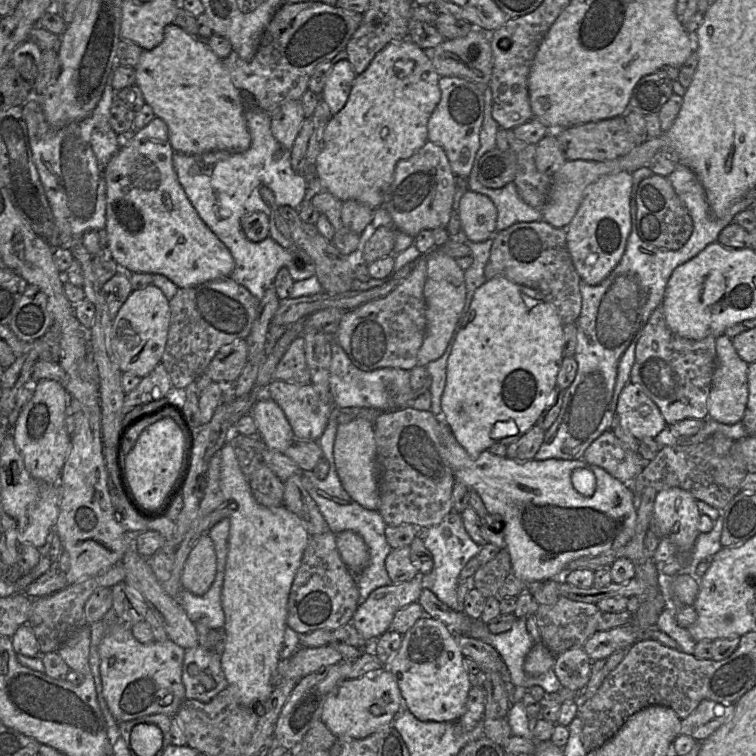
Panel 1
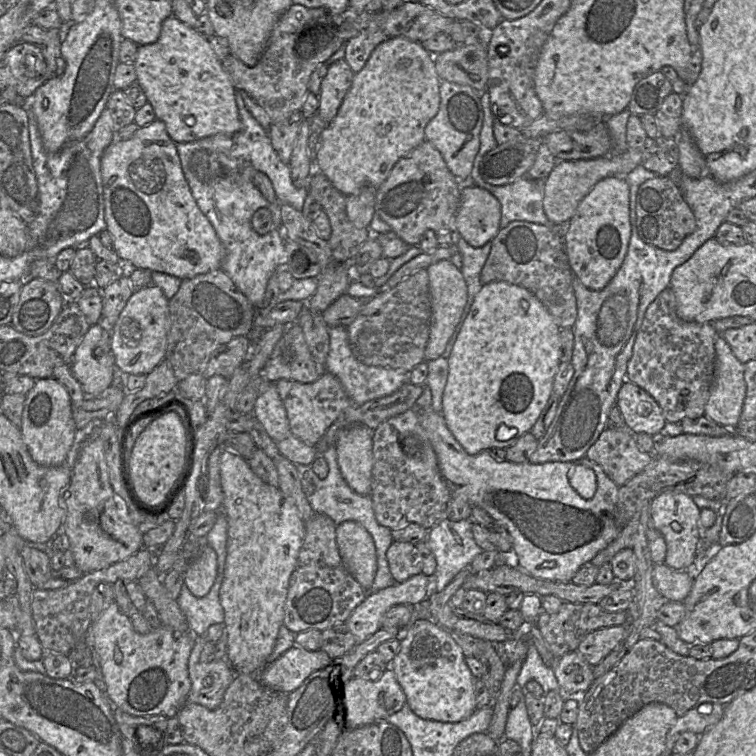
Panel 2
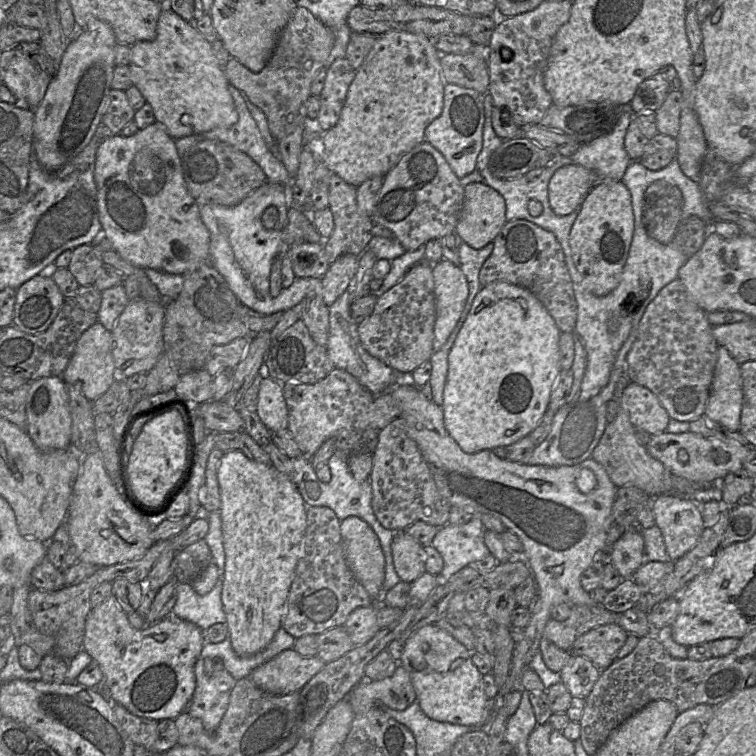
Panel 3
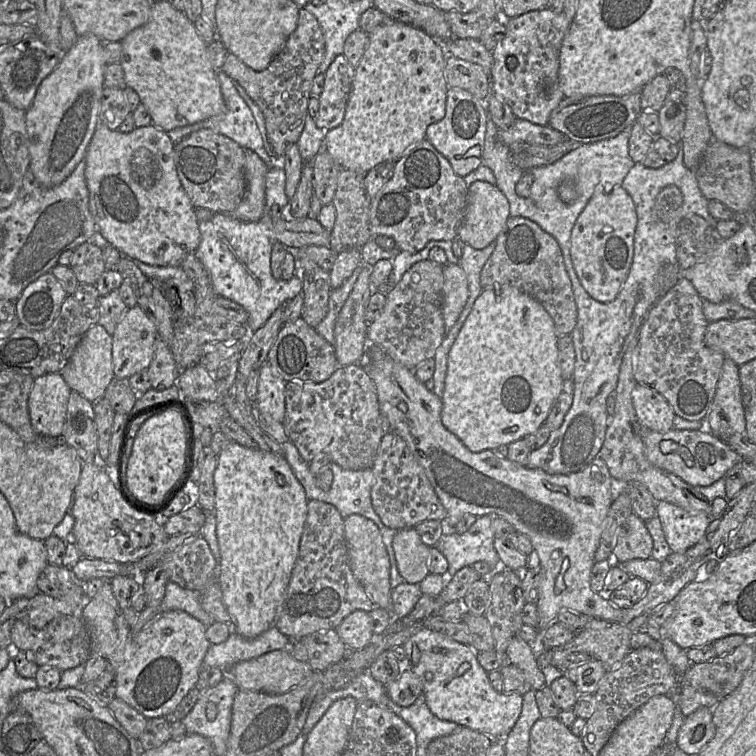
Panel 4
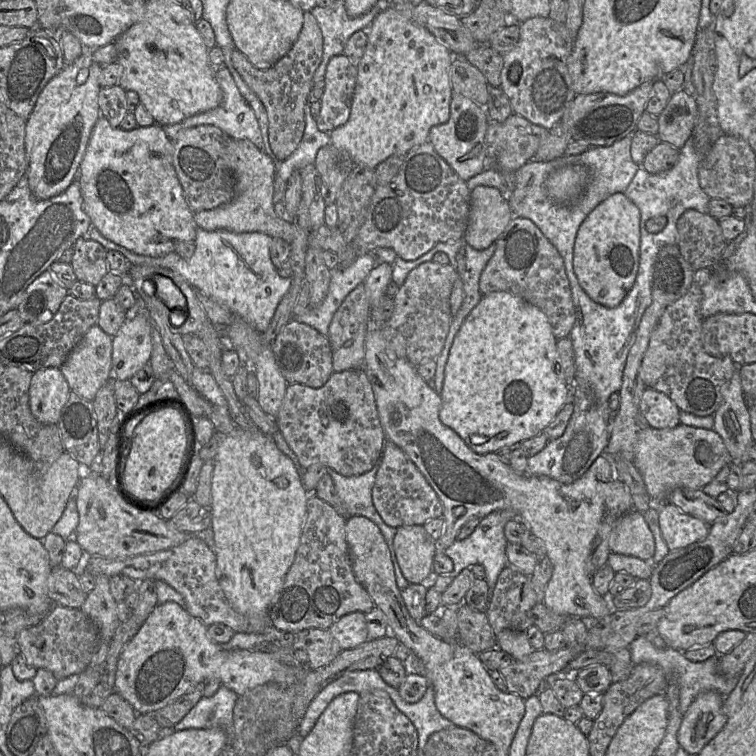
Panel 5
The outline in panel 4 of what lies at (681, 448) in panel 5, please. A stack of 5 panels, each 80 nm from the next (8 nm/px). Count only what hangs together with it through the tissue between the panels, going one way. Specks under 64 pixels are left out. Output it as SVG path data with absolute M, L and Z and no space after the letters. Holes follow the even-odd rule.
M670 429L667 432L650 431L643 439L646 457L655 467L672 473L682 481L692 487L709 486L720 478L724 477L726 472L737 465L742 459L739 454L732 450L719 437L707 431L699 430L677 430ZM664 440L676 442L679 446L688 449L692 465L688 466L677 451L664 454L660 451L660 443Z

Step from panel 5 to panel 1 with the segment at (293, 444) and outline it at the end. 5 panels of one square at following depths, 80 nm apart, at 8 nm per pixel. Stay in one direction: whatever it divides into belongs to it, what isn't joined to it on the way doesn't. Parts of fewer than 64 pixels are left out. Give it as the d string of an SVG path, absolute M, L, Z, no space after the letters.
M272 380L266 387L266 395L283 410L295 439L318 441L323 434L334 408L329 388L313 384L297 385L282 380Z

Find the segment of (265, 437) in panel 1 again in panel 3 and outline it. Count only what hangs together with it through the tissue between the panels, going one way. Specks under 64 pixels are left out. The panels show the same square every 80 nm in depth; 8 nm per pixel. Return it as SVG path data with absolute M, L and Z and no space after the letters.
M265 374L260 382L256 413L270 432L288 428L287 406L282 385Z

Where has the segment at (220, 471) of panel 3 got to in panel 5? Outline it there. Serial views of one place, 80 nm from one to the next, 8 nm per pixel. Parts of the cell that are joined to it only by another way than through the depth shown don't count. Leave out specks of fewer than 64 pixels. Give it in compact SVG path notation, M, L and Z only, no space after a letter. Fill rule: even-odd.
M238 427L228 435L221 435L217 454L213 459L211 478L211 528L216 555L216 577L231 607L247 618L264 618L279 593L300 543L306 520L309 492L302 481L302 471L279 450L272 436L259 429ZM258 455L261 465L256 467L251 458Z

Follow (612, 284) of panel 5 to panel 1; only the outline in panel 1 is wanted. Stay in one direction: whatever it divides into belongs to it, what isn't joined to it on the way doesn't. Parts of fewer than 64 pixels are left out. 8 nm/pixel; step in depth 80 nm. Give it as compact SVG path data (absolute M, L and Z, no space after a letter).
M627 171L601 176L587 186L582 202L566 228L567 250L580 278L598 285L620 262L631 231L632 175Z

